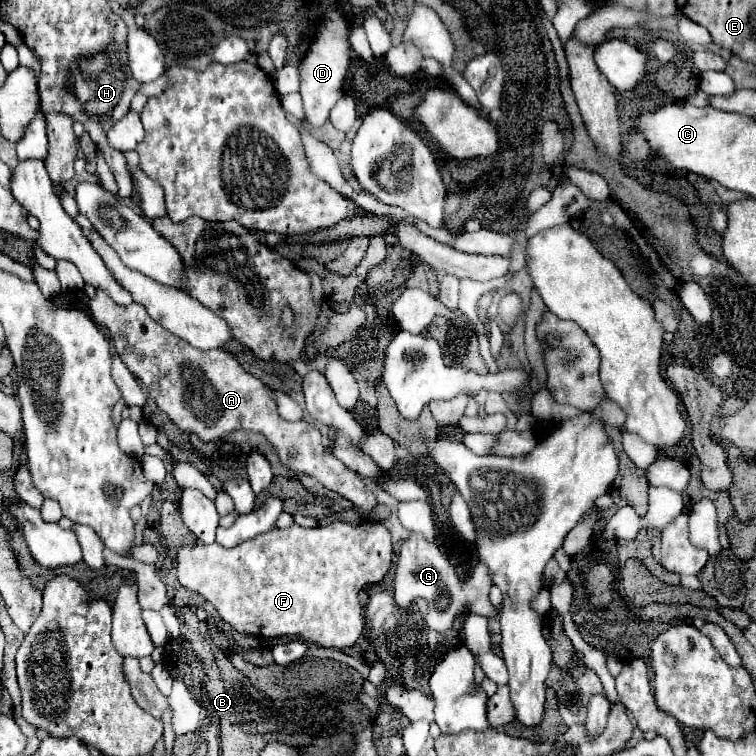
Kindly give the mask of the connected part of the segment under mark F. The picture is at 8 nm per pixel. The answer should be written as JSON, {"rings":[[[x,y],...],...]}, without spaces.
{"rings":[[[337,521],[327,527],[307,529],[293,525],[289,529],[275,529],[231,549],[217,543],[183,547],[177,553],[177,577],[183,587],[203,595],[219,611],[221,619],[241,633],[257,637],[295,637],[329,649],[345,649],[359,639],[365,627],[359,591],[365,585],[379,583],[389,571],[391,559],[391,533],[381,521],[363,525]]]}

